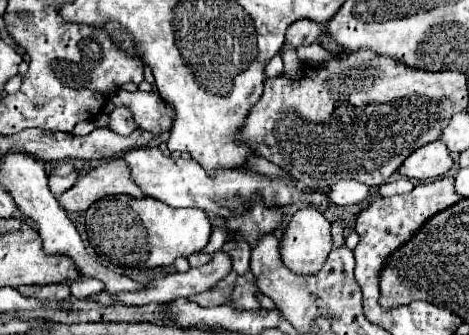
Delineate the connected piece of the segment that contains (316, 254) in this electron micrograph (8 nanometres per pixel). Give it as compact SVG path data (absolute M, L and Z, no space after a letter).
M312 206L300 208L298 212L294 212L290 222L282 230L282 236L280 236L282 262L290 270L296 270L298 274L314 274L322 268L322 264L324 264L330 250L332 250L332 232L330 232L328 218Z

